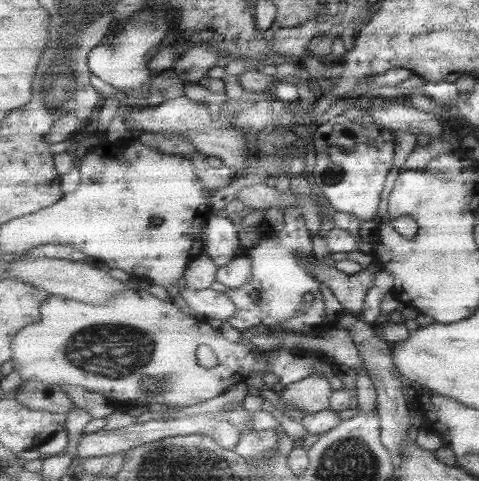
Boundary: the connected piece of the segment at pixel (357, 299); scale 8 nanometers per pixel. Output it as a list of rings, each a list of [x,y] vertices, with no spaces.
[[[316,258],[306,260],[304,266],[310,268],[310,272],[314,272],[314,276],[320,280],[320,284],[324,284],[324,286],[328,286],[328,290],[332,290],[334,298],[344,306],[346,314],[354,314],[358,318],[362,318],[368,292],[374,288],[374,280],[376,280],[378,272],[384,272],[384,266],[378,264],[376,260],[360,274],[346,274],[346,272],[338,270],[334,264],[328,266]]]

